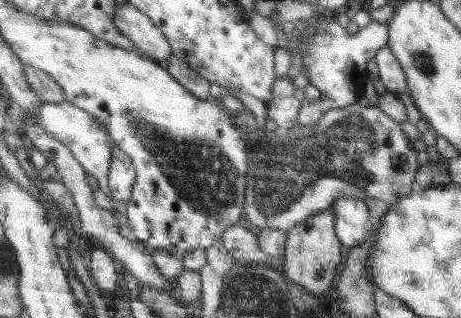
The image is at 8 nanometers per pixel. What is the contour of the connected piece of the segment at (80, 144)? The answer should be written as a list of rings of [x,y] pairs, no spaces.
[[[64,101],[64,103],[45,102],[40,109],[40,115],[34,120],[42,128],[52,132],[58,140],[62,140],[70,146],[76,158],[82,162],[89,173],[100,180],[101,189],[105,193],[110,192],[111,186],[108,177],[110,177],[110,171],[112,171],[112,159],[114,159],[112,144],[117,143],[110,134],[110,128],[96,114],[86,111],[86,109],[82,109],[70,101]]]

